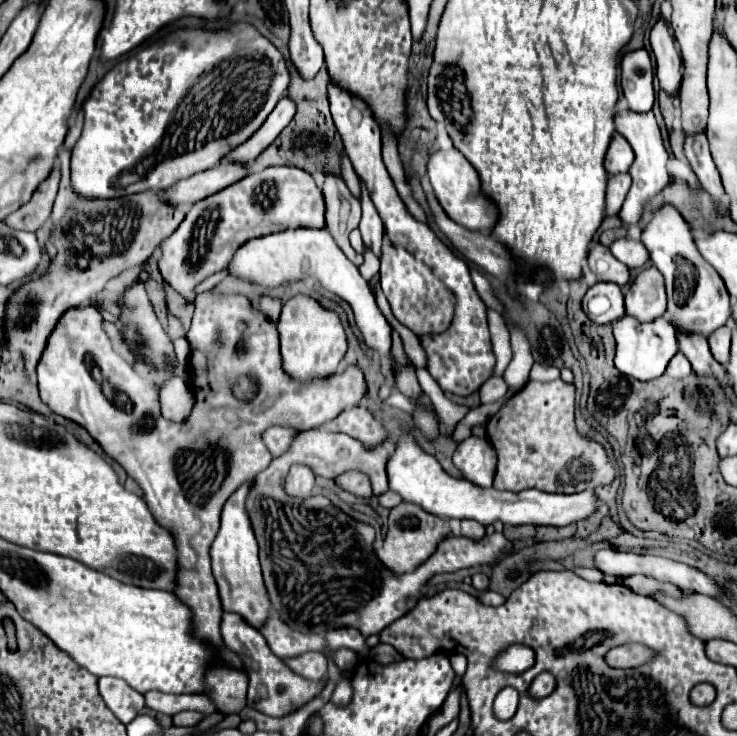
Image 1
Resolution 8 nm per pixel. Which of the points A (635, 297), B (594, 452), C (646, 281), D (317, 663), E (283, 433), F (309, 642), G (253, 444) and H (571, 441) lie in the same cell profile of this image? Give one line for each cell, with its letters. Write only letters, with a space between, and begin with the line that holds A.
A C
B H
D
E
F
G

